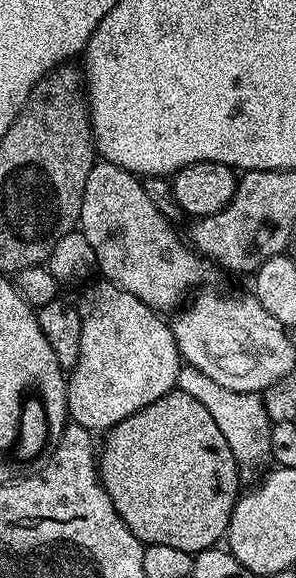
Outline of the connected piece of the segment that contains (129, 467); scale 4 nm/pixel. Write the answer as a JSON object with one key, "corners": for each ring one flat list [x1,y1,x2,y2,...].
{"corners":[[174,390,163,394,143,410,123,418,115,427,104,433,105,445,99,448,101,485,107,490,119,518,139,538,142,544,175,546,196,554,214,547,217,540,229,531,229,519,237,504,237,468,239,461,231,454,223,430,215,426,211,410,191,398,191,394]]}

